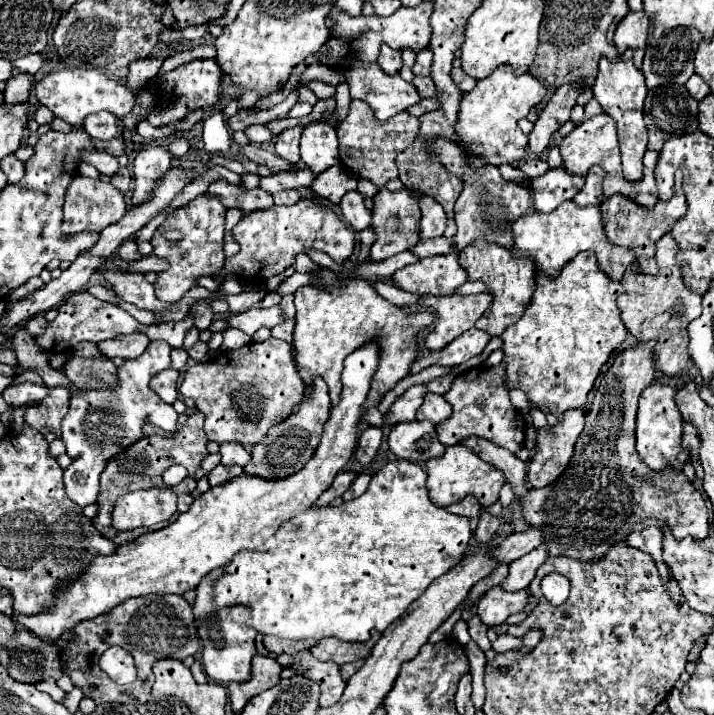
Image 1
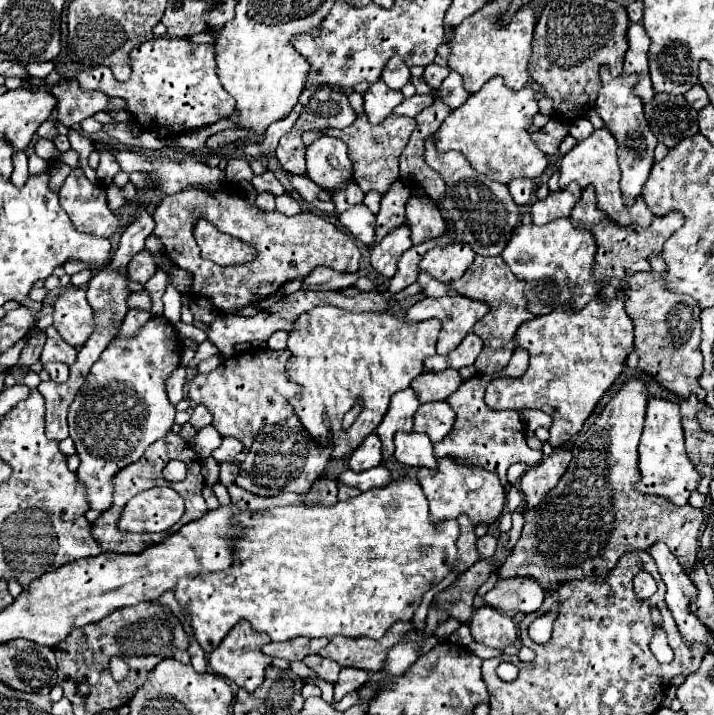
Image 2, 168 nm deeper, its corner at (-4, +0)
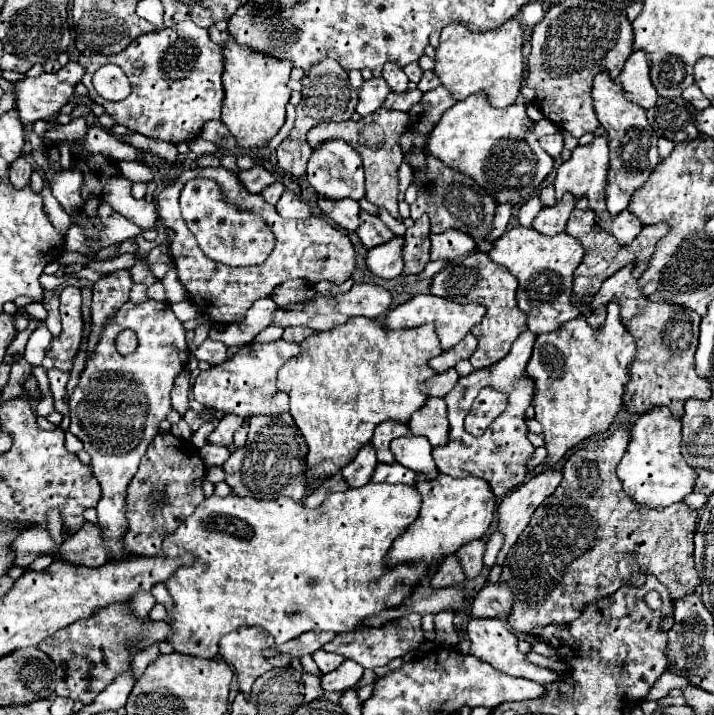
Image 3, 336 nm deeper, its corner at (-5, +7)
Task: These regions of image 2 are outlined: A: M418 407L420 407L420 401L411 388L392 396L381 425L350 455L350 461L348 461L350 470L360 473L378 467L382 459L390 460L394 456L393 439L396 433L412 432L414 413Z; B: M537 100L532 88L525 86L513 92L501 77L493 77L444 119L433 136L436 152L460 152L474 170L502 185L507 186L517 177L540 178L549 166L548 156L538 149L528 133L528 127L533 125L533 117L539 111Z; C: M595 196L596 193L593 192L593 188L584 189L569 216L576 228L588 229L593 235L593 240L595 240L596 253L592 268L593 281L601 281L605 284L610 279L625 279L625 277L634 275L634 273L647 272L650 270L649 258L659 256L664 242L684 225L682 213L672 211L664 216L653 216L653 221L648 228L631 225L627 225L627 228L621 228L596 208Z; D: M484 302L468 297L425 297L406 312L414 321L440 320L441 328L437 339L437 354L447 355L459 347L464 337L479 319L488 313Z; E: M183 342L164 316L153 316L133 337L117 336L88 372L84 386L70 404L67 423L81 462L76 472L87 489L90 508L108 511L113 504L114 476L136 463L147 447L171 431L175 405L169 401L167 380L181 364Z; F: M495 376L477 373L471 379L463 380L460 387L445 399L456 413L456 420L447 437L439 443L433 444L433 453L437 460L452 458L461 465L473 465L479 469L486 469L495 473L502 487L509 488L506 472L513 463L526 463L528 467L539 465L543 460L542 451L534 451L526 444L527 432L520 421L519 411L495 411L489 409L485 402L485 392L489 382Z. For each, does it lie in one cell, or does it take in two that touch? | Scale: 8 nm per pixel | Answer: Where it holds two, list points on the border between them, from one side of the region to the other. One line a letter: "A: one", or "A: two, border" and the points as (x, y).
A: two, border (375, 433), (380, 441), (381, 456), (383, 458)
B: one
C: one
D: one
E: one
F: one

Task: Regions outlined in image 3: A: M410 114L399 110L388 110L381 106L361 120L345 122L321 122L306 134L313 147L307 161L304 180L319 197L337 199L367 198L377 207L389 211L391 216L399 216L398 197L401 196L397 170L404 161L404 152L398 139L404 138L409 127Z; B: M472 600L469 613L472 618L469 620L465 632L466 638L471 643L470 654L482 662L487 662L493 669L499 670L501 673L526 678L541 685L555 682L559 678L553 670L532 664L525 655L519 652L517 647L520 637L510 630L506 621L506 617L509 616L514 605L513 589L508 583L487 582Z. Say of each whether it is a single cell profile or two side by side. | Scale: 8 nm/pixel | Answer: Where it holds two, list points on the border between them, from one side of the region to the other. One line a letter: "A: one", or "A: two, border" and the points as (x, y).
A: two, border (313, 147), (329, 138), (335, 137), (339, 137), (348, 143), (361, 158), (364, 196)
B: two, border (472, 617), (501, 617), (505, 619)

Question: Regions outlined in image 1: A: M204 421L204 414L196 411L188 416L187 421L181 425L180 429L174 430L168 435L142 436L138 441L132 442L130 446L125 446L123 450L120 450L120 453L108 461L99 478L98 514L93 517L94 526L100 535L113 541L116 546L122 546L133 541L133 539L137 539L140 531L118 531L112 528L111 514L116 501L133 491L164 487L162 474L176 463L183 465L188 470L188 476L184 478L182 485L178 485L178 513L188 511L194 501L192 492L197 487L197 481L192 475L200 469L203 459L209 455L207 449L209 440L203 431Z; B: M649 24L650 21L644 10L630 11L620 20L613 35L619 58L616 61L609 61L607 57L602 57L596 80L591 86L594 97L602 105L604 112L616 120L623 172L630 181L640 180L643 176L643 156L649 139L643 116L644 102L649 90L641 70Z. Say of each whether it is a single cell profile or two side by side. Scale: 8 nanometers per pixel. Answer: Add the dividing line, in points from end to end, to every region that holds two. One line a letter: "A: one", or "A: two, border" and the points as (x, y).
A: one
B: two, border (619, 55), (629, 48), (632, 52), (633, 62), (640, 69)

